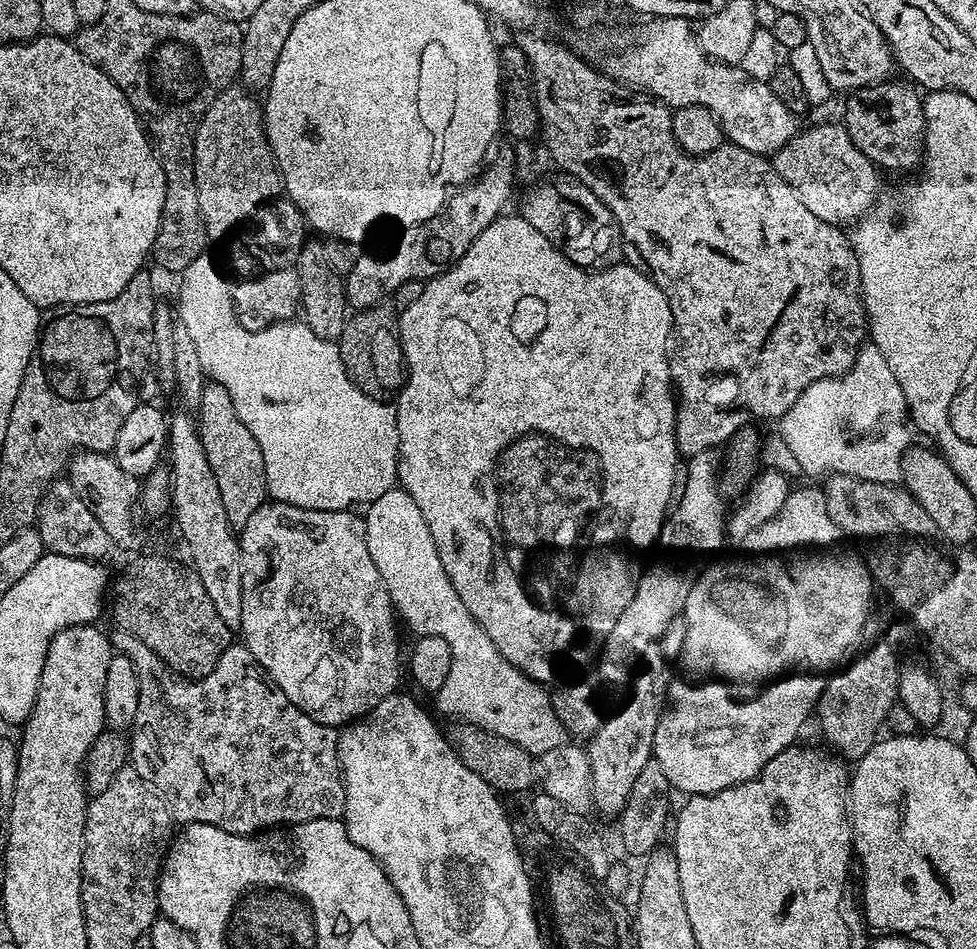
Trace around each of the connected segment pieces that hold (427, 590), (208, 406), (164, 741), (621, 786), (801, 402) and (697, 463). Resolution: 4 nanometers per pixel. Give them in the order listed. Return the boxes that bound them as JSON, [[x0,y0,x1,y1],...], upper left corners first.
[[364,486,569,754],[194,383,269,530],[110,630,346,836],[586,618,686,817],[778,342,914,484],[658,450,726,556]]

